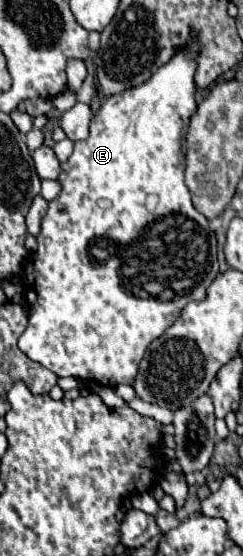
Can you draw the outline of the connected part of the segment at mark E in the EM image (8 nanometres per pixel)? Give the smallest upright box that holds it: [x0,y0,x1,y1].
[18,32,220,388]

